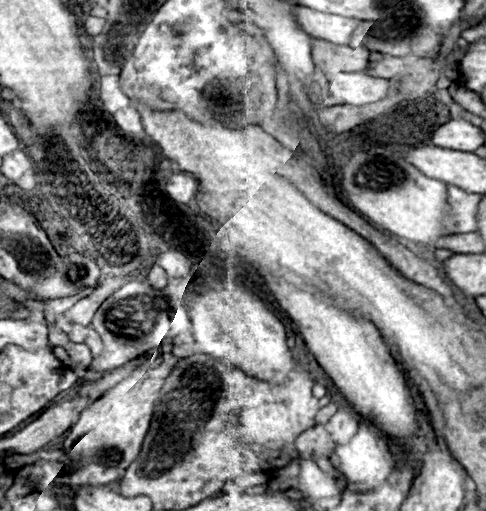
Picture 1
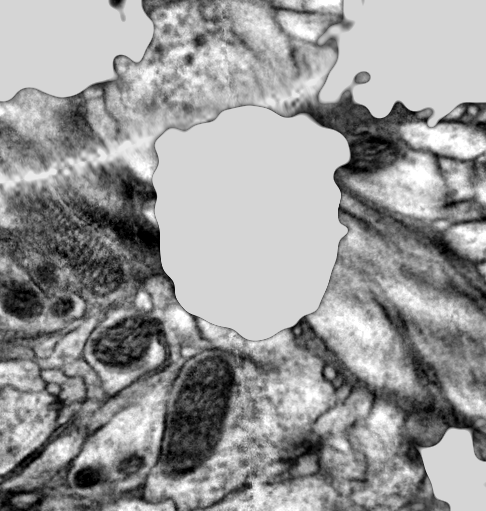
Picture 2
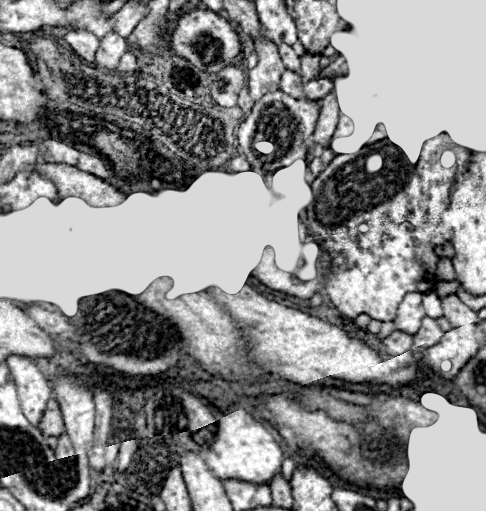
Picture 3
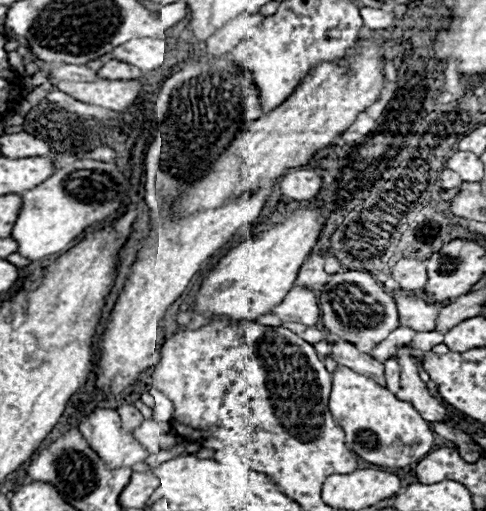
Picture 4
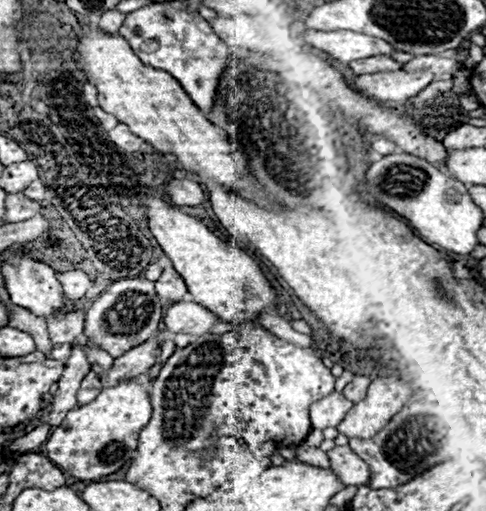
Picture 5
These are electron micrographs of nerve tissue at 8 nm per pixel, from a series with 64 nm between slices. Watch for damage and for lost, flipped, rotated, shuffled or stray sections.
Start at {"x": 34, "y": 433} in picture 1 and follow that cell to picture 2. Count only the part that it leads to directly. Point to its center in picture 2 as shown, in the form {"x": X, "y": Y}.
{"x": 64, "y": 450}

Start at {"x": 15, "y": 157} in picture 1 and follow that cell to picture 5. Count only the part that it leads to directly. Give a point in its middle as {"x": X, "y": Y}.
{"x": 15, "y": 178}

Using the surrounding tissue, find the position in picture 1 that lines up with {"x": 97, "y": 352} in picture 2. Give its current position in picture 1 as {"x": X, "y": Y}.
{"x": 106, "y": 321}

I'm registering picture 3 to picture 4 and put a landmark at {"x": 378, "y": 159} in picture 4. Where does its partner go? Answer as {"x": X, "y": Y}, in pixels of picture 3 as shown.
{"x": 124, "y": 142}

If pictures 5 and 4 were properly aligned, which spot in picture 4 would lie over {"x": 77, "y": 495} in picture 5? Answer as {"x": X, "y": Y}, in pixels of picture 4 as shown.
{"x": 403, "y": 486}

